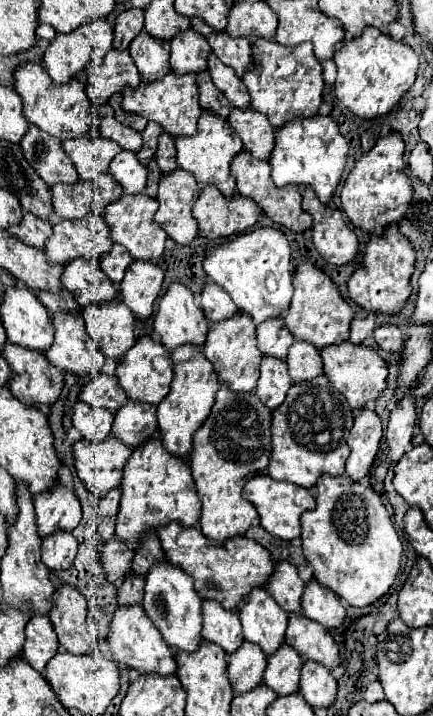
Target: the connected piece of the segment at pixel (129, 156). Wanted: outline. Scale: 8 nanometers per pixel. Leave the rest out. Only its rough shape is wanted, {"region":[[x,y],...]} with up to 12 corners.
{"region":[[131,150],[113,158],[109,172],[127,194],[147,184],[147,168]]}

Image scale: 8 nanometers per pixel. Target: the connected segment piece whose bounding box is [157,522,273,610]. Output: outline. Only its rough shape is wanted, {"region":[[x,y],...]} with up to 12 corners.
{"region":[[181,522],[159,526],[165,556],[197,594],[237,610],[273,572],[247,536],[205,538]]}

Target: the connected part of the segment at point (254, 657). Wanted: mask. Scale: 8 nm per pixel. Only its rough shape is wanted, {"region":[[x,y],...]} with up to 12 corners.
{"region":[[253,642],[227,656],[235,692],[261,684],[267,656]]}

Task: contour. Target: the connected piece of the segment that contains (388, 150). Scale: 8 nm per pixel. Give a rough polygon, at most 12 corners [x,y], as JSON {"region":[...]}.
{"region":[[391,130],[341,190],[353,226],[381,234],[413,190],[403,136]]}

